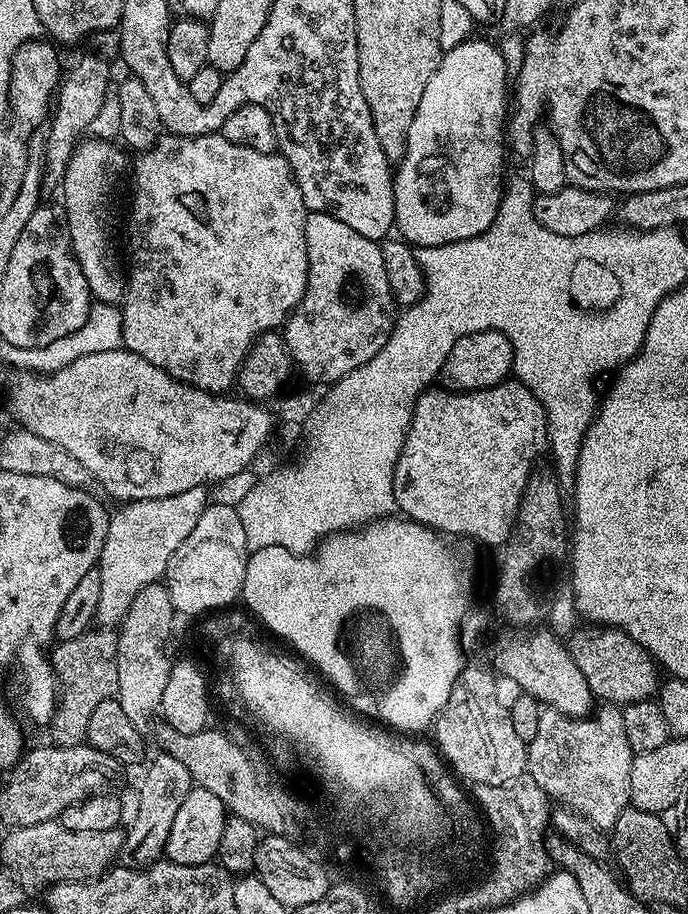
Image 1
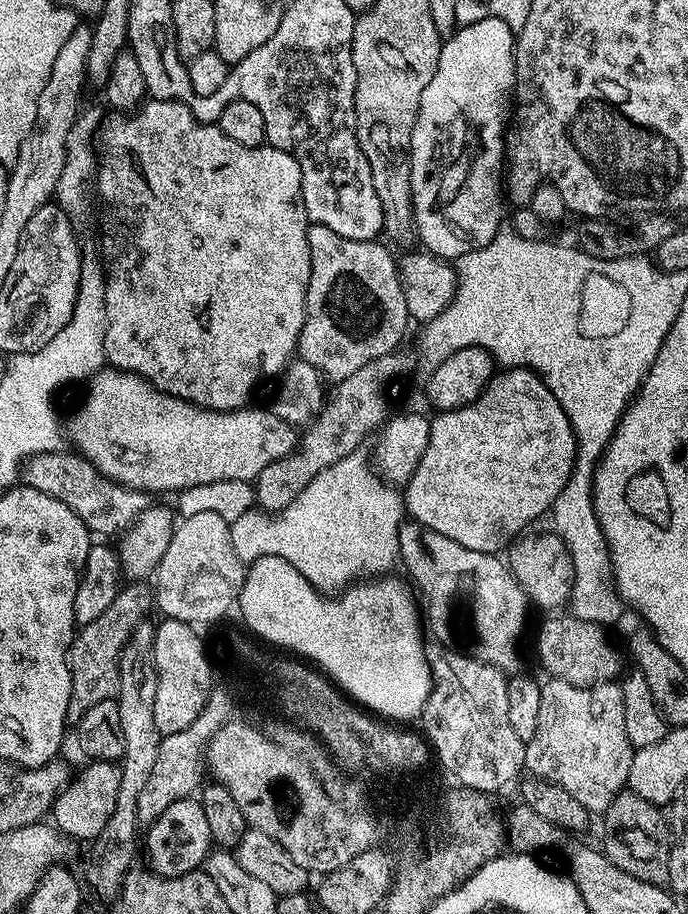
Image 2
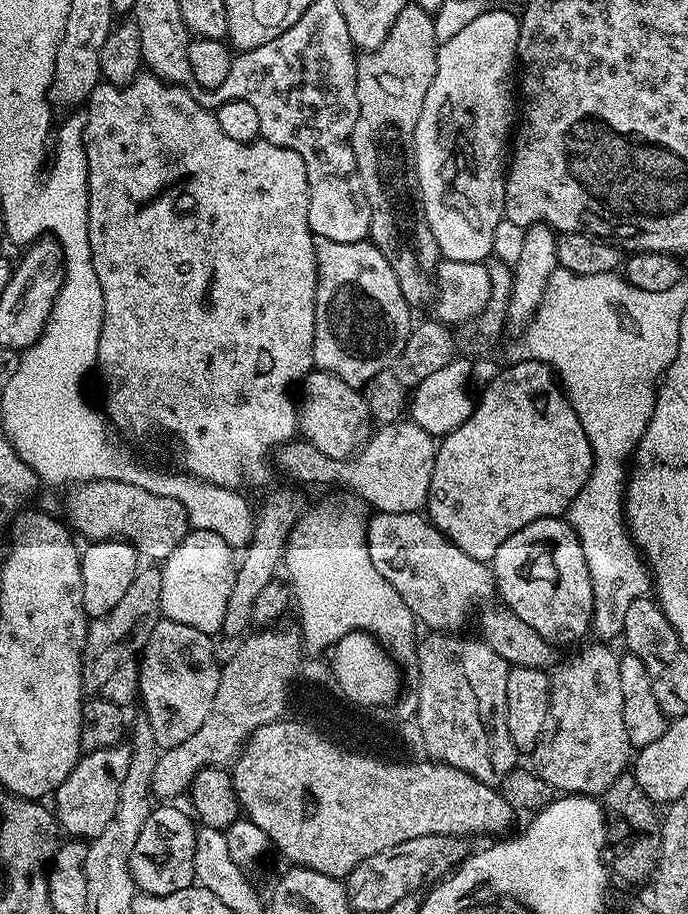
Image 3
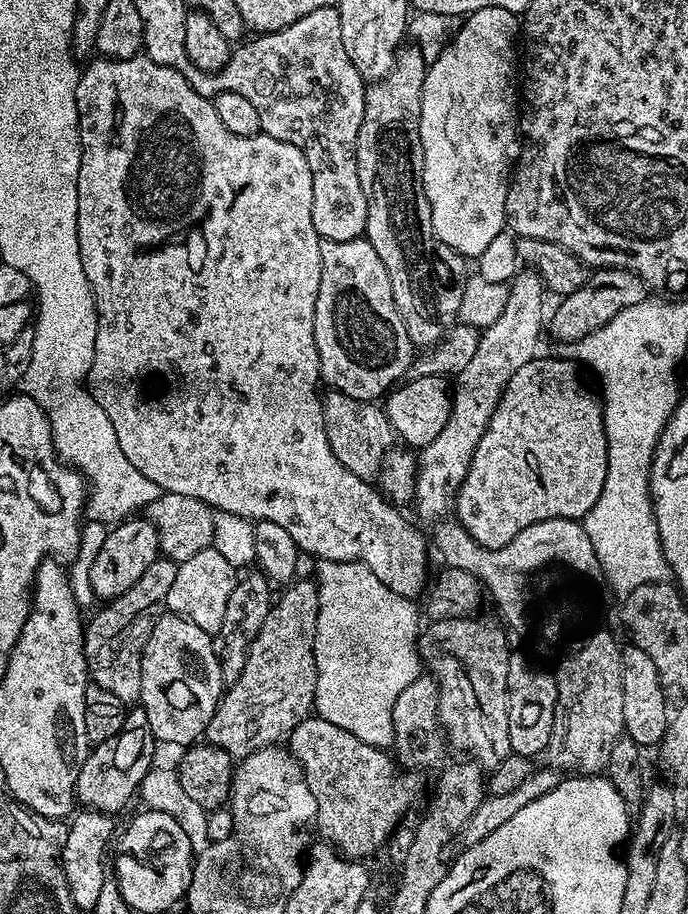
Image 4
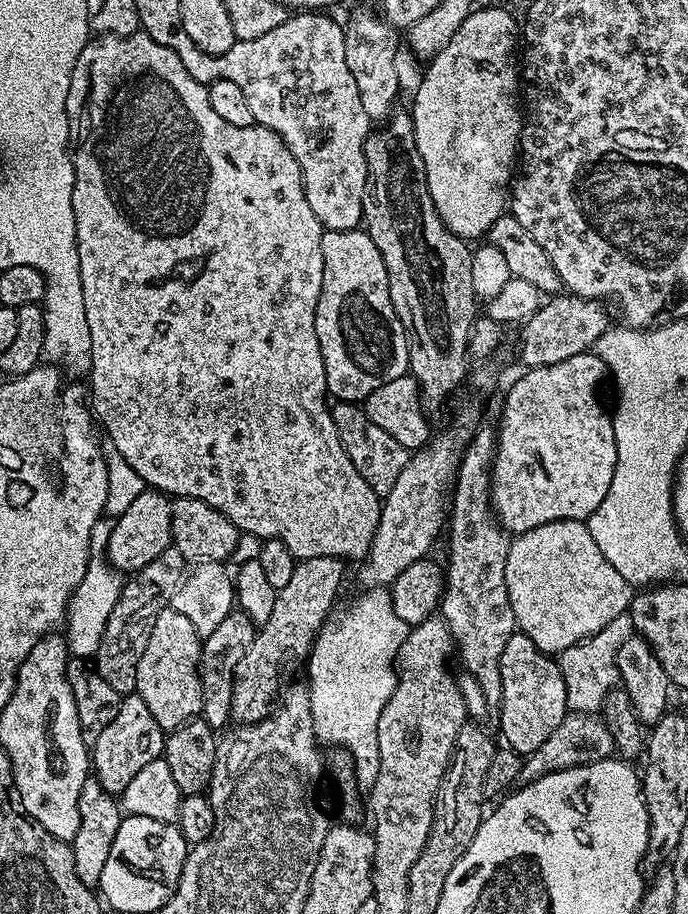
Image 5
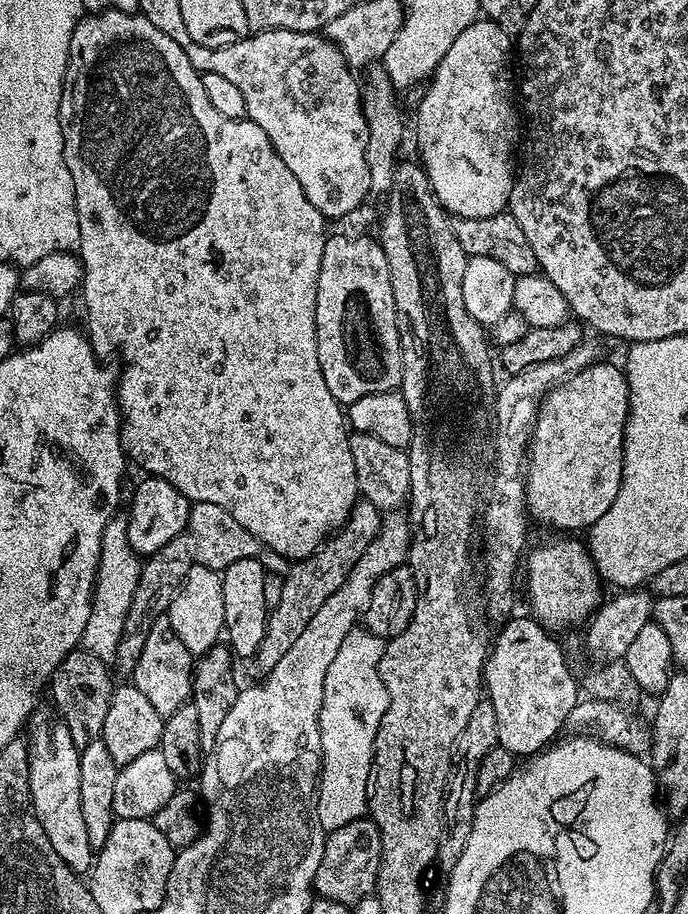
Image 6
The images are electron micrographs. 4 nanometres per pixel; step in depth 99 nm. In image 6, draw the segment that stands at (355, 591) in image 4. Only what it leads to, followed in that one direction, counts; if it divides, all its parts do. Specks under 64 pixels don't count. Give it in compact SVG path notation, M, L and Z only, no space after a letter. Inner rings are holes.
M353 630L342 642L338 658L326 670L320 733L322 756L316 798L316 817L325 833L361 819L368 811L368 775L372 769L374 742L388 695L380 677L385 641L367 630Z

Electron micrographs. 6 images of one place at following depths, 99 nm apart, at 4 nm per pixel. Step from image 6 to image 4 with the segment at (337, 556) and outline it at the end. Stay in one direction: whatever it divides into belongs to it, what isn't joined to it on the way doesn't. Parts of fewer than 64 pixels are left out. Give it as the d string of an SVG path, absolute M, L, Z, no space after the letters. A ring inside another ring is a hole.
M296 578L291 581L283 590L284 593L275 597L272 609L266 614L266 622L262 622L262 626L258 630L258 634L254 638L254 642L250 646L250 650L246 654L246 666L242 666L242 674L238 674L238 678L231 681L227 685L226 691L220 698L220 705L214 710L214 718L210 718L210 726L206 733L207 743L218 746L222 750L226 750L237 761L246 759L250 754L254 754L263 748L273 747L277 742L283 741L301 722L308 719L313 711L316 703L316 659L314 658L314 638L316 637L316 627L318 626L318 590L316 589L315 579L301 580Z

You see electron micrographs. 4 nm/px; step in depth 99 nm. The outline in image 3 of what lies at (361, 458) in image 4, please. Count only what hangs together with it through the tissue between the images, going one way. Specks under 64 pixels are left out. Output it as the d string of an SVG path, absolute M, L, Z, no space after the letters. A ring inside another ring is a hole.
M313 369L302 382L302 398L297 405L299 435L327 457L343 460L353 457L370 436L371 412L363 393L331 372Z

